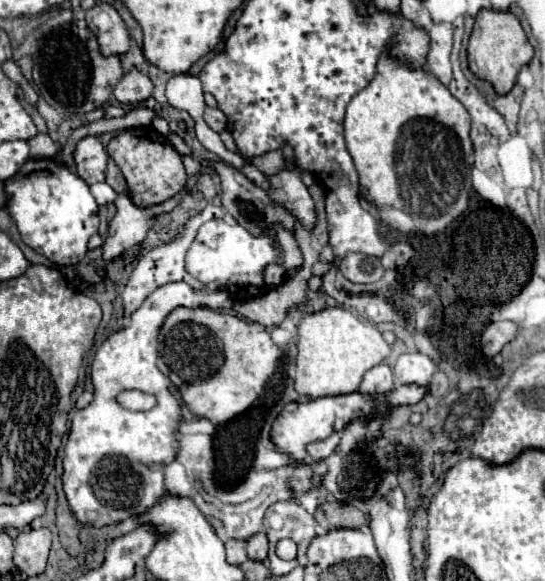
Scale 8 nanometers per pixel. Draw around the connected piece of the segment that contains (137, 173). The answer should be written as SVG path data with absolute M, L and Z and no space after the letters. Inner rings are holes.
M151 127L125 129L109 141L107 153L119 165L129 185L129 197L137 207L151 207L155 203L163 203L177 195L187 183L187 173L183 169L181 155L175 151L175 147L167 141L165 135L157 133Z

